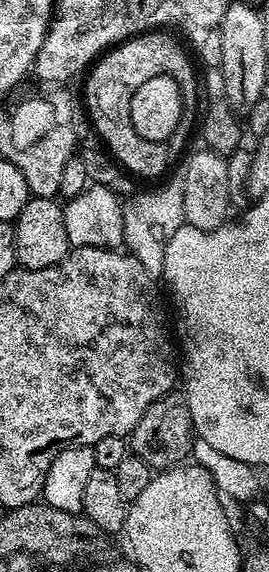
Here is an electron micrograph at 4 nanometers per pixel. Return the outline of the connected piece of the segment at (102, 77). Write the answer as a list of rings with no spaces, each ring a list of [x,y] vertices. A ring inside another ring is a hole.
[[[155,28],[120,41],[90,67],[86,75],[87,83],[83,86],[83,102],[87,105],[87,114],[91,117],[96,136],[104,142],[100,143],[128,174],[139,180],[159,178],[167,170],[168,143],[137,136],[129,116],[133,92],[137,92],[145,80],[153,80],[153,76],[165,76],[163,70],[167,70],[167,58],[183,58],[188,54],[183,46],[179,46],[178,40],[166,32],[166,29]]]

